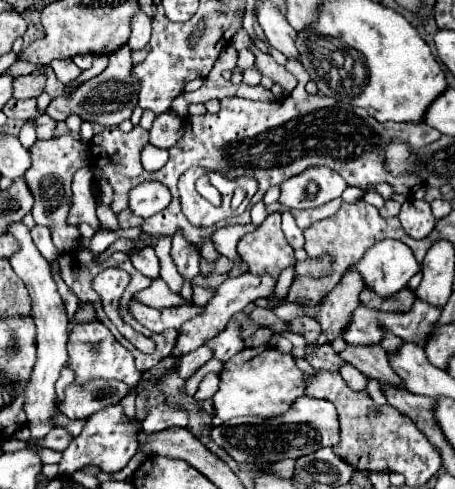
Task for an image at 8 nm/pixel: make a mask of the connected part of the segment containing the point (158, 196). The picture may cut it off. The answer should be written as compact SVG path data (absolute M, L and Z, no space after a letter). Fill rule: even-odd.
M141 182L129 194L129 210L141 218L163 212L171 202L169 188L163 182Z

